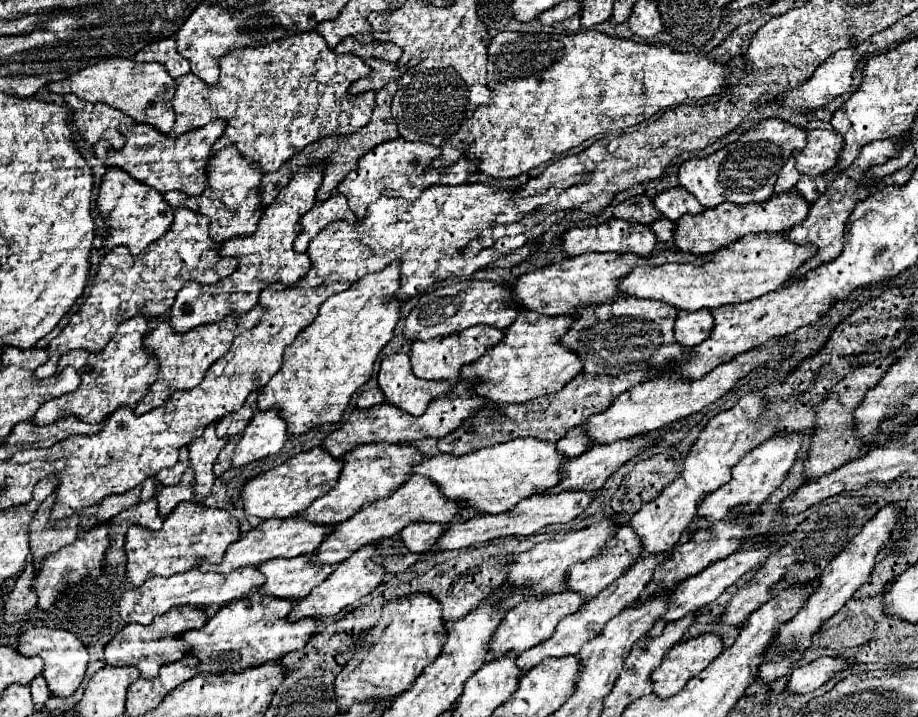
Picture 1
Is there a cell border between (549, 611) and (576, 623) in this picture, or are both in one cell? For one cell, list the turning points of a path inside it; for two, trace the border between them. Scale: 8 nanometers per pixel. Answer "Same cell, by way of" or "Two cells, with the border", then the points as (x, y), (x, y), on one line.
Two cells, with the border (517, 656), (552, 637), (558, 623), (564, 617), (579, 611), (585, 602)

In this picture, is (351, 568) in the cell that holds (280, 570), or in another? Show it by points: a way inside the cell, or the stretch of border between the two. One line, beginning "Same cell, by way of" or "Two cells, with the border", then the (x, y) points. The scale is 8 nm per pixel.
Two cells, with the border (297, 602), (307, 597), (320, 583), (328, 579), (337, 569), (337, 564)

